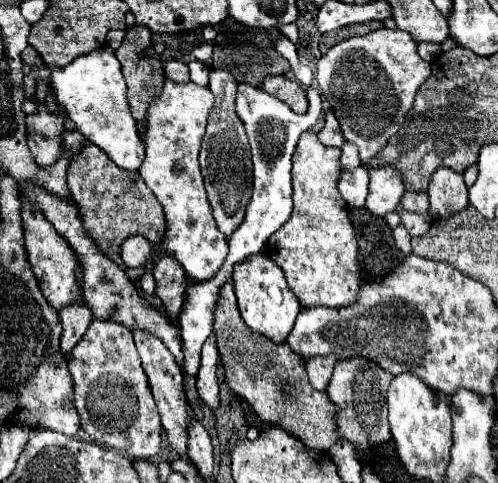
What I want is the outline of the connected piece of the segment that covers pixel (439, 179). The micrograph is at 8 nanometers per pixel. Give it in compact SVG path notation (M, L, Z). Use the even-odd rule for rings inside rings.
M440 168L432 174L428 185L430 215L433 218L448 218L468 206L468 188L462 174Z

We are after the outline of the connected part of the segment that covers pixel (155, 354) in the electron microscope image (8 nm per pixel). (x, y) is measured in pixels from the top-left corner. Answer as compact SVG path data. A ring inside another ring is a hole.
M134 330L134 342L136 342L136 348L138 348L138 354L142 358L142 368L148 376L148 382L150 382L150 388L152 388L152 394L154 394L154 400L156 400L156 406L160 410L160 416L162 416L162 426L166 430L166 434L170 436L170 442L172 442L172 448L184 458L190 462L188 454L186 454L186 422L188 418L194 418L194 410L190 410L186 406L186 400L184 400L184 392L182 392L182 380L184 380L184 374L182 370L178 368L172 352L150 332L144 332L144 330Z

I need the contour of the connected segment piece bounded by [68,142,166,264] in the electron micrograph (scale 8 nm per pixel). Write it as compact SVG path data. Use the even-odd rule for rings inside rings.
M90 142L84 144L80 156L68 166L68 188L80 210L78 214L84 222L84 228L96 240L96 244L108 252L106 256L118 264L122 264L120 244L128 236L140 234L150 240L152 246L156 246L156 242L160 242L164 236L166 222L162 206L156 196L144 186L140 174L118 168L98 146Z

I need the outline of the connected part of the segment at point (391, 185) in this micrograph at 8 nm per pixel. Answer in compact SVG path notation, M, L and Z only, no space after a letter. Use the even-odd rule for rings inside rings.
M378 166L370 170L370 192L366 208L374 216L386 216L394 212L404 196L404 182L394 166Z

